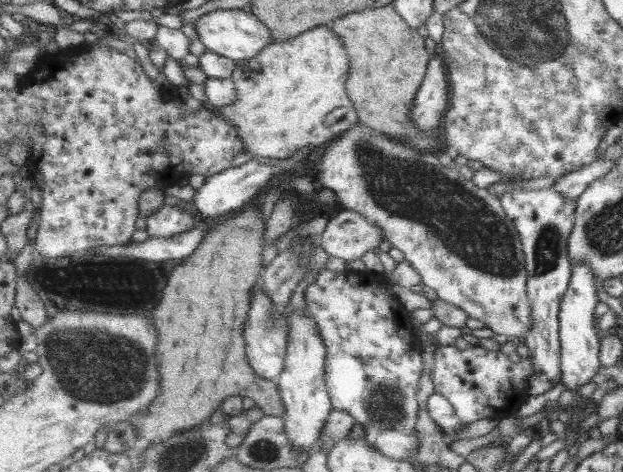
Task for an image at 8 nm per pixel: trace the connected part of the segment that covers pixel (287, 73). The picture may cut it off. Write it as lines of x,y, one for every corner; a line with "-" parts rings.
319,26
297,38
283,42
271,42
257,57
238,61
232,74
237,87
238,99
229,106
219,109
219,116
229,121
244,142
244,158
262,156
284,160
291,158
299,148
321,146
333,136
344,133
360,121
358,111
346,89
350,77
351,60
339,36
331,26

